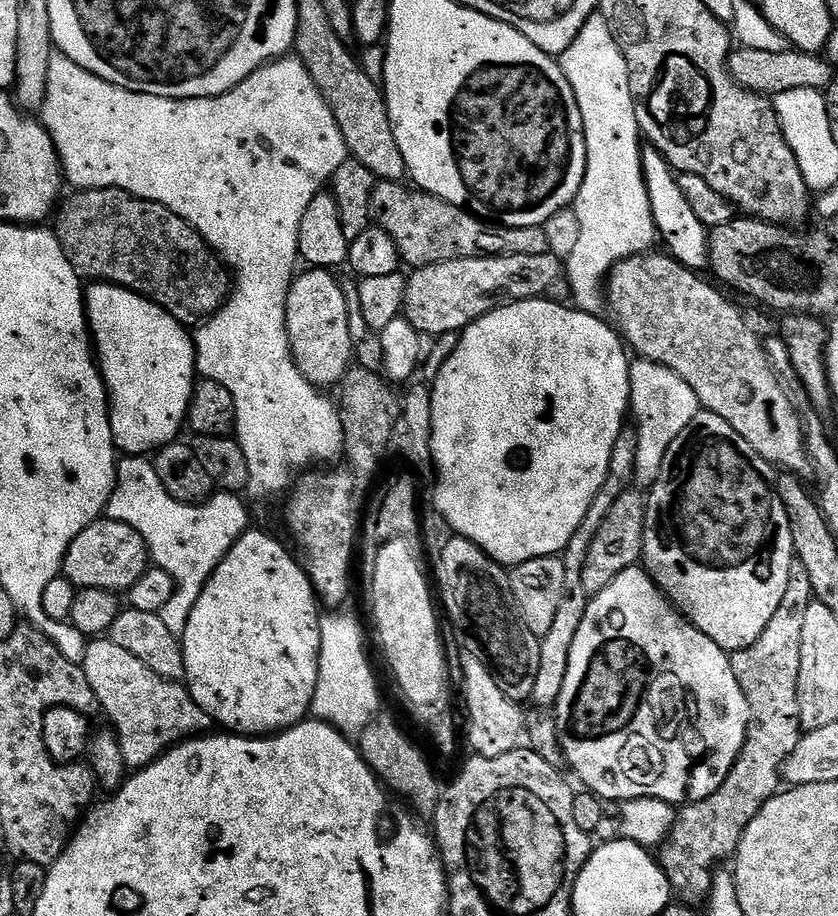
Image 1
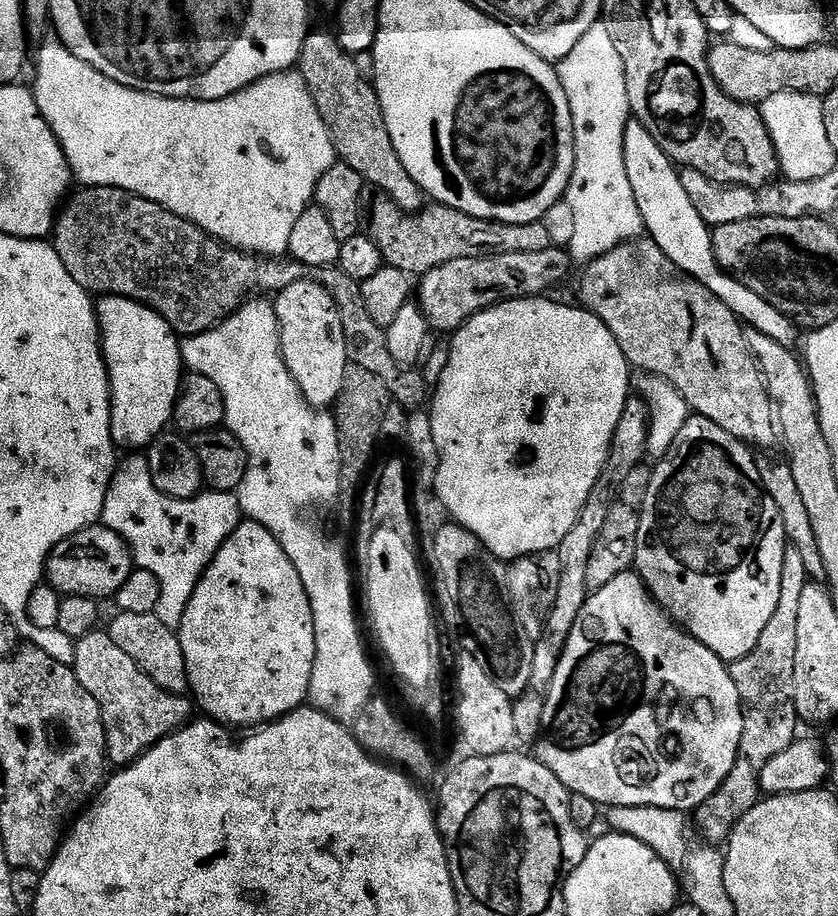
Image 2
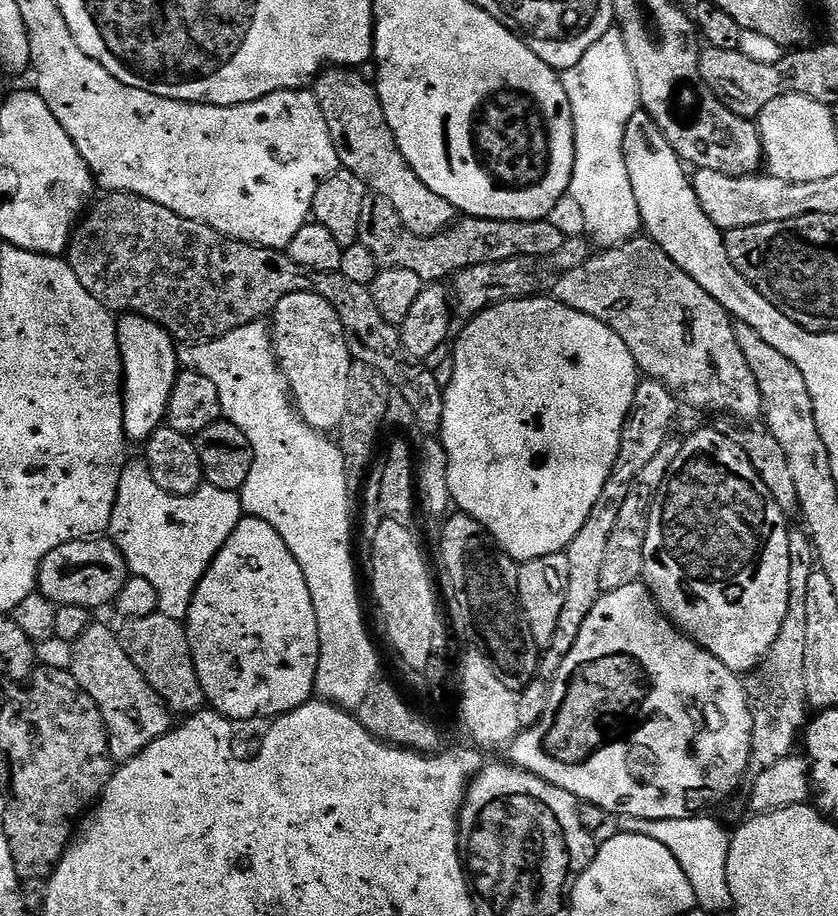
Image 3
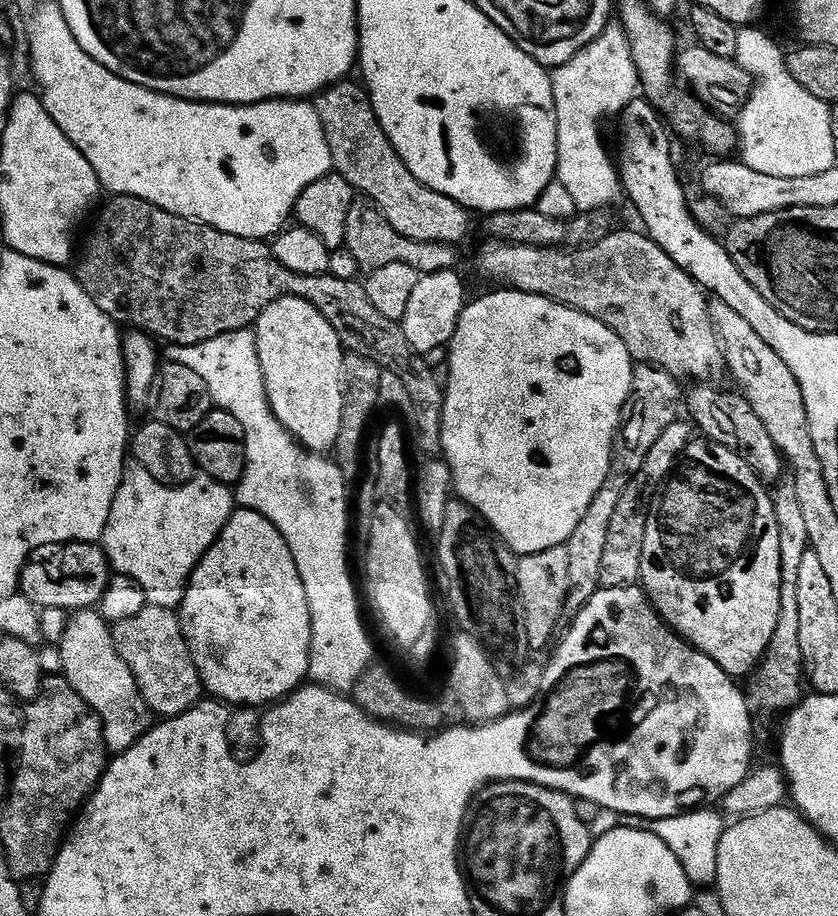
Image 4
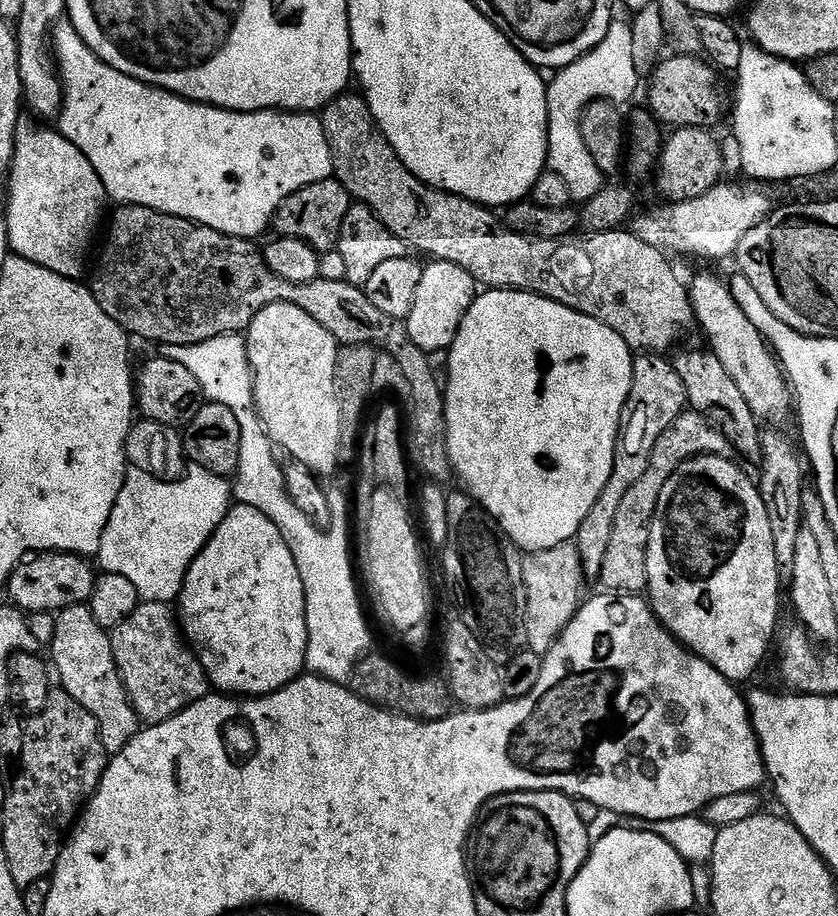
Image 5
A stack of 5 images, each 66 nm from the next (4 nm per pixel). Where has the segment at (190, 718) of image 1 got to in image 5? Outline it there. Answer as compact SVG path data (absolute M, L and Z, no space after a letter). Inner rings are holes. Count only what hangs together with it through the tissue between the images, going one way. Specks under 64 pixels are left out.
M87 603L72 604L69 608L64 608L58 613L56 616L56 637L50 646L50 652L52 652L50 664L58 677L59 687L68 692L70 698L74 698L79 704L86 706L86 710L90 710L90 714L94 714L100 727L102 746L108 752L109 757L117 756L136 737L136 733L142 727L142 721L130 702L126 686L122 682L120 671L114 662L112 637L105 628L98 626L98 622L94 622L94 614L88 609Z

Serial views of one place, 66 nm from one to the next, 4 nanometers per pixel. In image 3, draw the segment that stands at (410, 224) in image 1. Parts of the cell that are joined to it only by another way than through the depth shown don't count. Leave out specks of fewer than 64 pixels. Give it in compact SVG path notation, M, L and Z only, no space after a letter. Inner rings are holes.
M370 194L366 202L362 202L362 214L358 217L358 242L374 254L377 265L384 268L401 268L418 274L418 278L425 282L444 282L461 272L464 268L479 264L493 264L503 260L519 260L541 256L553 256L563 246L566 237L562 230L556 229L547 218L543 220L491 220L477 216L464 216L448 225L443 232L436 232L433 236L420 236L407 228L398 218L394 206L386 202L386 198Z

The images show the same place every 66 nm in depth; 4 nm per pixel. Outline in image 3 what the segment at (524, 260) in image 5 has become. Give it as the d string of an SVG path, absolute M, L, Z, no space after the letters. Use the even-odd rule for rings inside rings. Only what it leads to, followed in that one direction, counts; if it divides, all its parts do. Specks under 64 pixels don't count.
M329 66L314 81L316 101L322 110L322 118L326 118L326 130L330 130L340 167L350 170L350 174L358 174L369 193L386 198L410 231L420 236L443 232L457 219L456 209L414 174L402 150L398 150L375 83L358 73L351 68ZM640 239L605 247L582 266L559 273L551 295L560 304L610 326L626 342L637 369L666 385L683 403L729 412L740 422L759 421L764 399L736 341L733 317L652 239Z

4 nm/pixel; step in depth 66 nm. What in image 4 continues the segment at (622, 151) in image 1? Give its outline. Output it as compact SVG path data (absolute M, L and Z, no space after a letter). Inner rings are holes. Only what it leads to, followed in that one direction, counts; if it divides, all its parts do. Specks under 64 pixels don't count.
M609 22L602 34L594 38L570 62L551 73L556 125L558 126L558 166L556 180L574 198L581 213L591 214L608 207L622 196L617 165L608 157L600 141L600 123L607 116L619 117L623 108L637 99L640 79L634 66L634 54L626 30L618 22Z

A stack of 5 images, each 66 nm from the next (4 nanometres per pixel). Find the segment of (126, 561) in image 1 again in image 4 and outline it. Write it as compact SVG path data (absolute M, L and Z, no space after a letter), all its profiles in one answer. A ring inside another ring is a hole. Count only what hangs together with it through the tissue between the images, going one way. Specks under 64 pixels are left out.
M99 543L94 544L51 544L42 546L38 551L28 557L28 563L20 571L19 591L30 598L36 607L61 608L70 614L81 610L92 610L100 603L100 599L106 594L108 583L112 581L114 573L112 565L108 562L108 556Z

